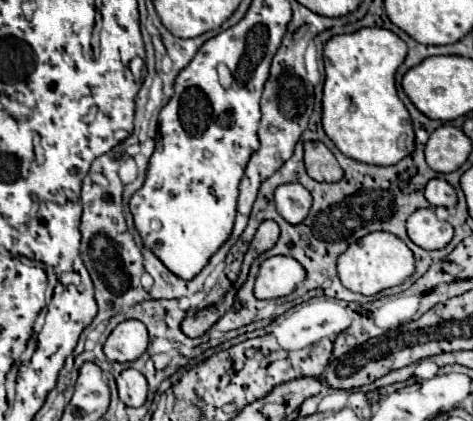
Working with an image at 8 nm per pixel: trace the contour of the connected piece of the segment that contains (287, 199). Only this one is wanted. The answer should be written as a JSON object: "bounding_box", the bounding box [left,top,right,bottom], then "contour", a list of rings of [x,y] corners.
{"bounding_box":[274,183,312,225],"contour":[[[284,183],[274,193],[276,211],[292,225],[302,223],[312,205],[312,195],[300,183]]]}

